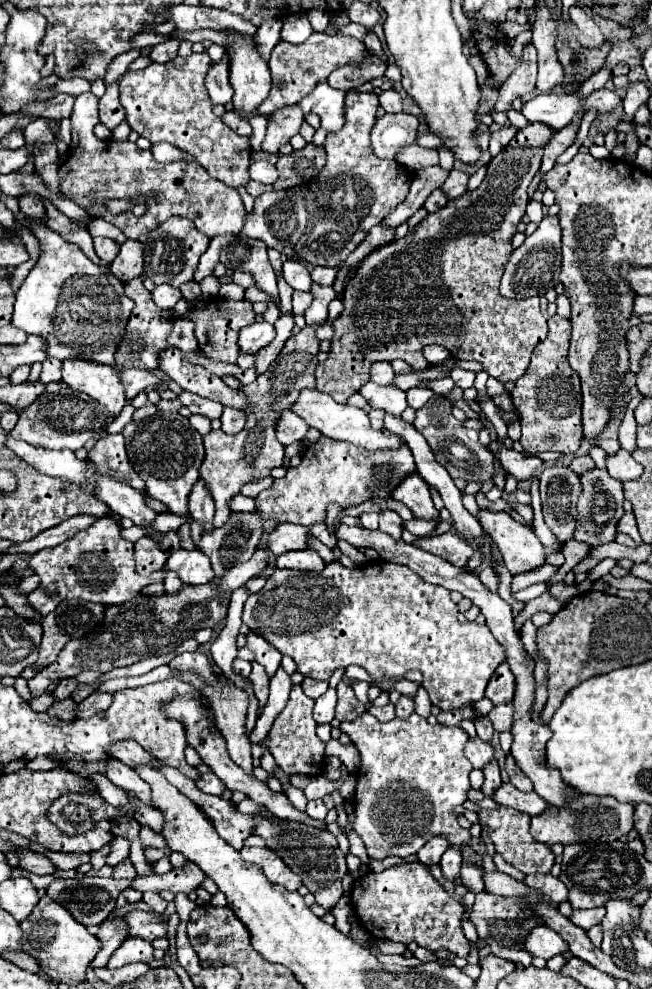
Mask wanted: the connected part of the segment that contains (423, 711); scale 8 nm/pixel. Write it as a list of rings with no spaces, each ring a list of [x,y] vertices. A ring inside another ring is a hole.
[[[418,688],[418,694],[414,696],[414,712],[424,716],[424,718],[428,718],[430,716],[430,708],[432,708],[432,704],[430,704],[430,698],[428,698],[426,690]]]

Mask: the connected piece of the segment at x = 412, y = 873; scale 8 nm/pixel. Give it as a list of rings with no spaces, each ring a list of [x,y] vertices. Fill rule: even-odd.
[[[420,862],[390,866],[384,872],[368,872],[354,880],[350,898],[356,920],[376,940],[388,938],[404,944],[418,942],[418,946],[428,950],[448,948],[460,958],[466,958],[470,952],[470,944],[460,926],[464,906],[452,900]]]

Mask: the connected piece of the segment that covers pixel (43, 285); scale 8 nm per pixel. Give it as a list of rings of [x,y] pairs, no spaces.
[[[34,226],[42,254],[16,292],[12,324],[46,340],[48,358],[84,358],[116,366],[116,348],[124,336],[134,302],[124,294],[122,282],[106,268],[96,266],[76,246],[46,226]]]

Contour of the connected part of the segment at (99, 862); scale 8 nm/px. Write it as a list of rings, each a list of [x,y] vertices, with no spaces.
[[[106,844],[106,846],[102,846],[102,850],[96,850],[96,852],[92,852],[90,856],[90,864],[98,870],[98,868],[102,868],[104,864],[106,864],[106,858],[108,858],[108,854],[110,854],[110,848],[112,848],[112,844]]]

